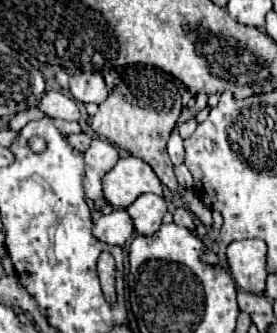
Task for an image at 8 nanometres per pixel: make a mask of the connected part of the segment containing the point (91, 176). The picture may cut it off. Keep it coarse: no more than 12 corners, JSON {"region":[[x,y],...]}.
{"region":[[93,138],[85,152],[85,194],[103,200],[101,180],[117,164],[117,148]]}

